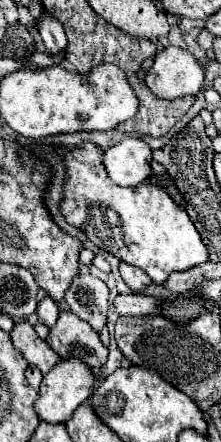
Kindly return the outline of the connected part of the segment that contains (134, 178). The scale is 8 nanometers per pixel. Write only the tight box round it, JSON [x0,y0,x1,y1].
[104,137,152,187]

